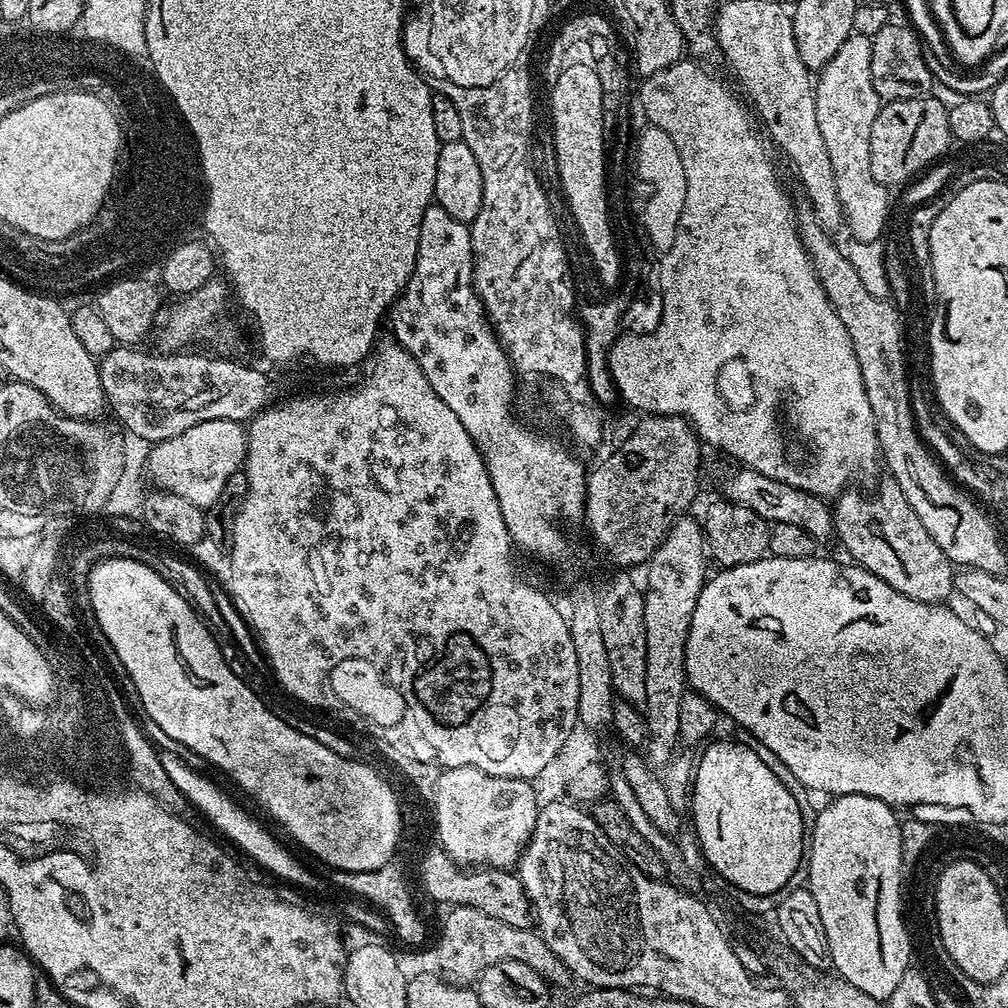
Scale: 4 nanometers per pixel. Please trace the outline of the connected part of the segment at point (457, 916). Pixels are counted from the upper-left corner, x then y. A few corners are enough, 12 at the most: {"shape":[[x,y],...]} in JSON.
{"shape":[[456,906],[440,928],[449,981],[526,962],[552,986],[568,968],[539,931]]}

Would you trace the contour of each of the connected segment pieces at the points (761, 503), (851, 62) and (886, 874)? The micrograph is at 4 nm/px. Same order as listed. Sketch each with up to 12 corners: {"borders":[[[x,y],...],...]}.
{"borders":[[[720,468],[719,495],[817,545],[836,523],[825,497],[753,468]],[[853,32],[819,69],[818,130],[874,124],[872,37]],[[897,809],[816,813],[806,886],[832,968],[887,1002],[914,949]]]}

